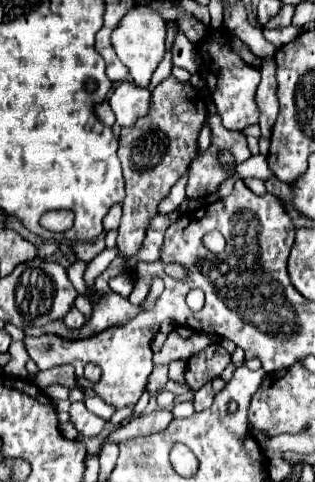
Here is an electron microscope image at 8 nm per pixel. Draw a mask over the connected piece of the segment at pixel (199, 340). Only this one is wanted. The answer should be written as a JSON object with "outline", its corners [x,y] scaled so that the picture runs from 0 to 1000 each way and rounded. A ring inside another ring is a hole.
{"outline":[[[556,685],[530,697],[517,722],[486,739],[492,755],[537,755],[543,747],[594,747],[651,718],[663,718],[676,701],[651,689],[613,689],[606,701],[575,701]]]}

